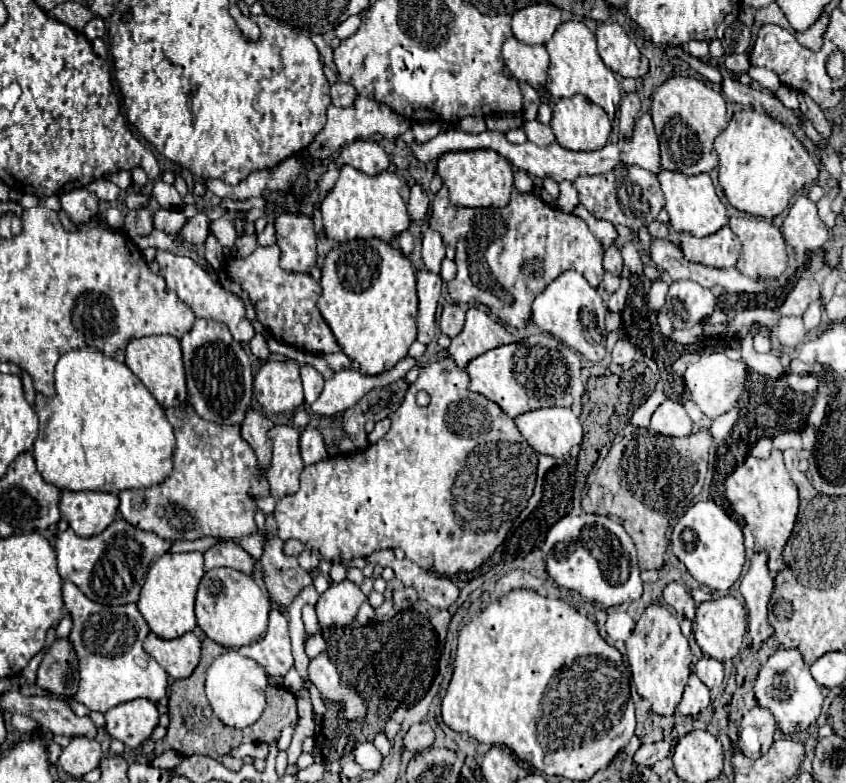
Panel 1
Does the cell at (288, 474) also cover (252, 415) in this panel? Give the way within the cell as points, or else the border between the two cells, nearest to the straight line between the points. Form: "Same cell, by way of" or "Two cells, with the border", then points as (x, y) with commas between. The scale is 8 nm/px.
Two cells, with the border (266, 473), (268, 472), (270, 466), (270, 457), (272, 453), (272, 442), (269, 438), (268, 433), (269, 430), (273, 428), (273, 426), (276, 423)

